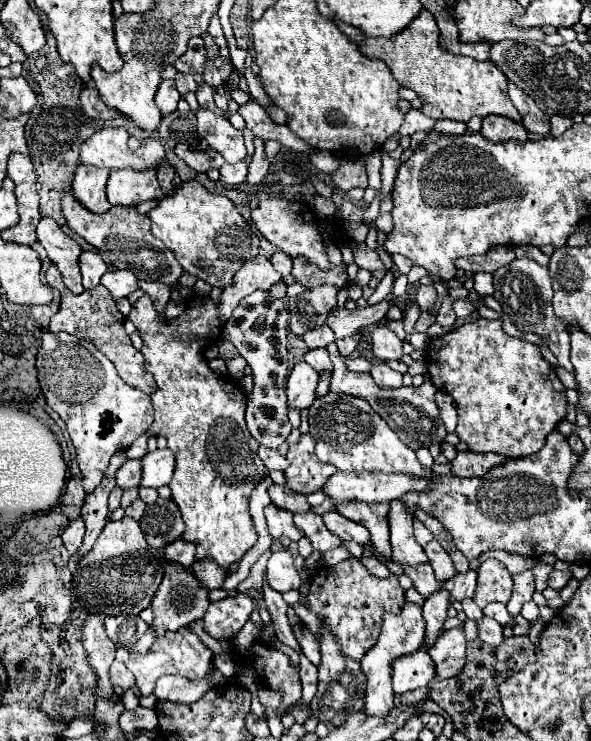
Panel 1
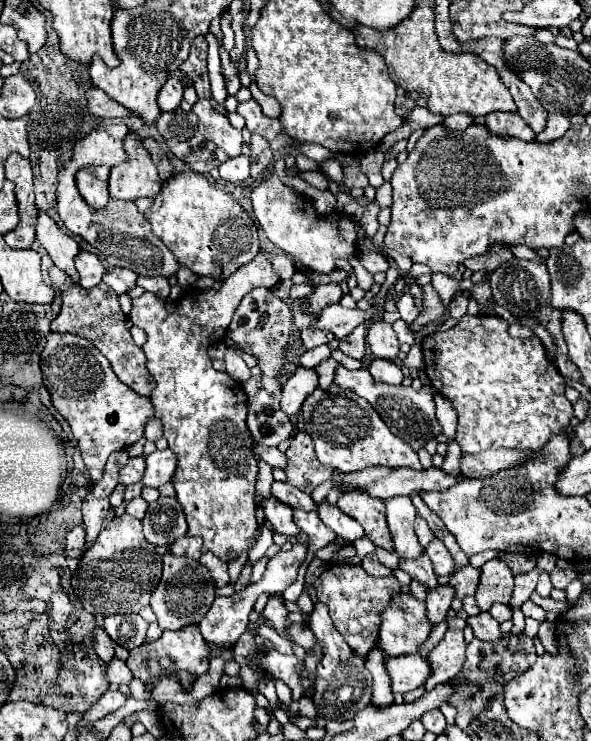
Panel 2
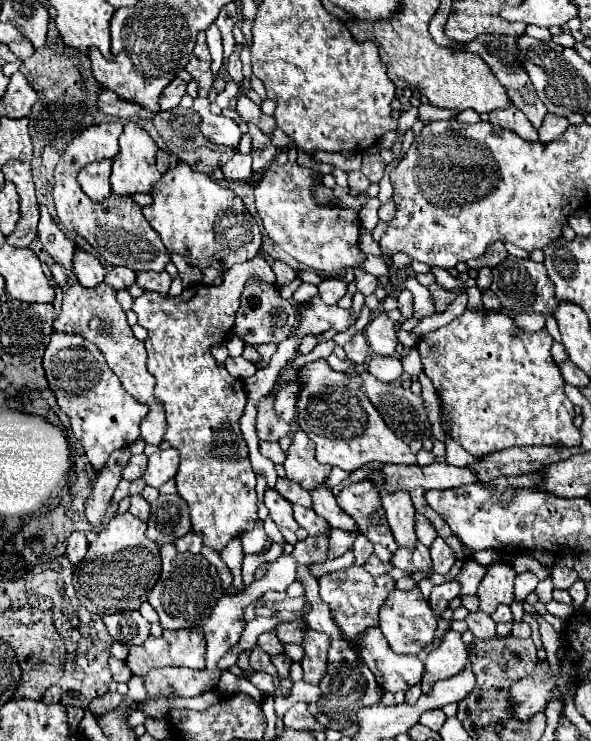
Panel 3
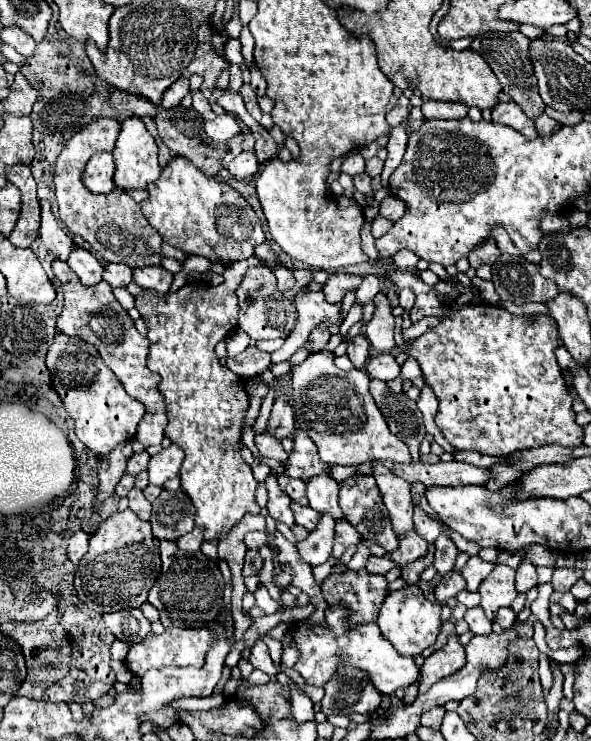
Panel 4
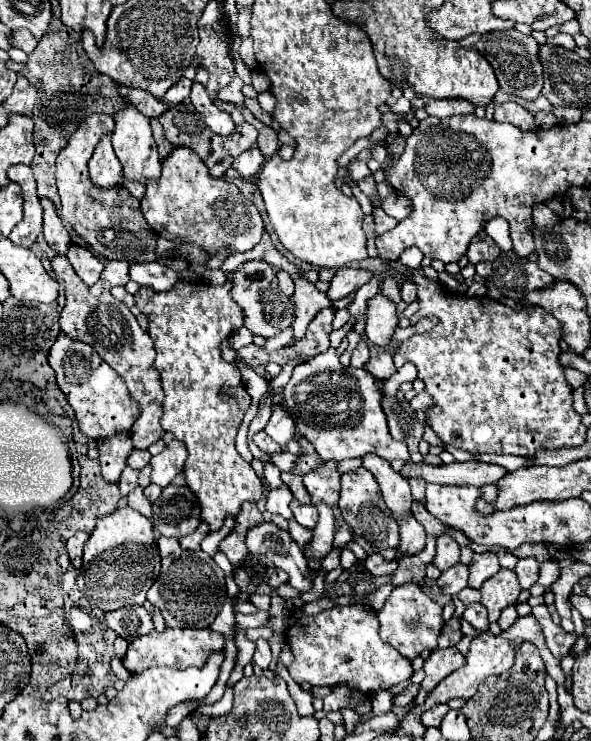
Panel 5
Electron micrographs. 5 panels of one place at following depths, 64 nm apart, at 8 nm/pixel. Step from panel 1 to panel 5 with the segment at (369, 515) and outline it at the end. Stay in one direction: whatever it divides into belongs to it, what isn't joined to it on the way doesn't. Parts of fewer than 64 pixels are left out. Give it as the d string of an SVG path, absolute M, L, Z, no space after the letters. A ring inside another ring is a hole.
M358 468L356 472L342 476L342 490L340 490L340 502L338 502L342 516L348 520L356 536L362 536L370 544L374 544L380 550L396 548L398 546L398 522L392 518L392 512L386 508L376 478L364 470Z

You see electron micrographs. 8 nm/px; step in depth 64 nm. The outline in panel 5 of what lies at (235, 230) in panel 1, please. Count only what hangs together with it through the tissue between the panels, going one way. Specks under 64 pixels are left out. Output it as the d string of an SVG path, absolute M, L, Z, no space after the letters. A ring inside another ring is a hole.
M174 148L172 154L162 162L162 176L158 180L146 182L146 196L142 198L142 214L158 236L172 240L176 244L182 242L194 244L206 250L210 256L214 256L220 248L228 248L226 256L232 256L236 252L248 252L254 248L254 244L260 242L264 232L264 224L256 206L252 206L252 202L244 198L244 194L232 182L224 182L222 178L210 178L204 162L188 148Z

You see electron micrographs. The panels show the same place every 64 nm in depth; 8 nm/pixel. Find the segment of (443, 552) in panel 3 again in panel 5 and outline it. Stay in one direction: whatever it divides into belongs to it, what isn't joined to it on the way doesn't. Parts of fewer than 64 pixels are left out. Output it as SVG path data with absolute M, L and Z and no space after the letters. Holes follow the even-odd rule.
M442 534L438 536L436 540L436 558L434 558L434 566L444 572L448 570L450 566L458 564L458 558L460 558L460 546L456 544L456 540L448 534Z

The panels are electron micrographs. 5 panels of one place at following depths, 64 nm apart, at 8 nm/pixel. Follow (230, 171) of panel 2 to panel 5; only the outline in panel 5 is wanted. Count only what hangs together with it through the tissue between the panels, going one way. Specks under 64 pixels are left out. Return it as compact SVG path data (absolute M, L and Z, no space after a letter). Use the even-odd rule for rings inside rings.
M252 146L252 148L248 148L246 152L242 152L238 158L234 158L232 168L234 168L242 178L250 178L250 176L254 176L254 174L260 172L262 162L264 162L264 156L260 154L260 150L258 150L256 146Z

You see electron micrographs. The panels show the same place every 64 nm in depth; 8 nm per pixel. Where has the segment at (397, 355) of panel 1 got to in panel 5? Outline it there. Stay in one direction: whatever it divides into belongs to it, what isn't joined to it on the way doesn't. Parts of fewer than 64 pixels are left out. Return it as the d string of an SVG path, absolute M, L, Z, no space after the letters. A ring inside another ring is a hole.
M376 294L368 302L368 320L366 320L366 338L380 348L392 344L392 334L398 326L396 306L382 294Z

